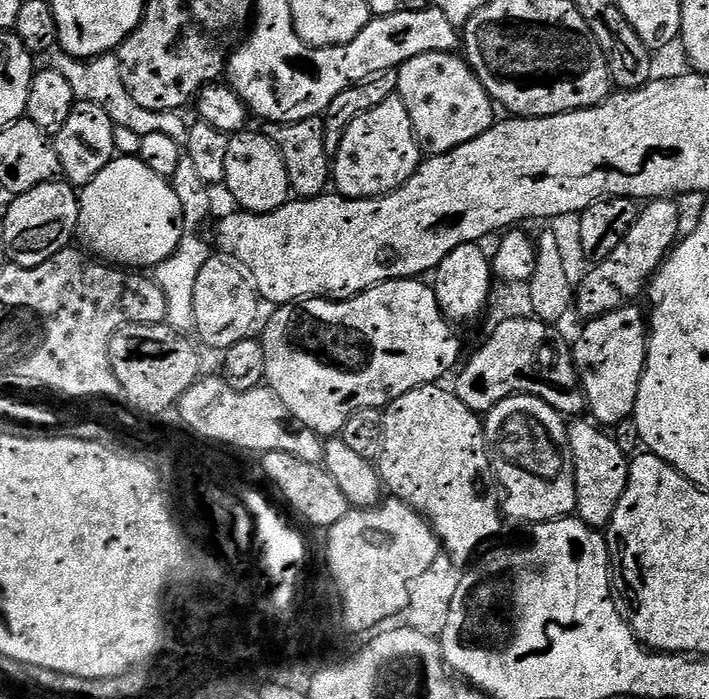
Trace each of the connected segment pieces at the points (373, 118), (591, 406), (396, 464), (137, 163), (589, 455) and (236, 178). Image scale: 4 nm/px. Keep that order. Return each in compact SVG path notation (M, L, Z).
M399 95L386 98L386 102L378 102L378 106L353 118L344 135L339 137L338 144L340 149L337 152L335 149L330 176L334 188L336 184L335 191L349 200L387 196L406 183L422 163L420 146L410 126L410 114L406 114L406 106L400 101Z
M625 306L593 316L571 341L572 361L584 389L584 399L591 419L600 426L615 426L636 411L638 386L648 357L649 325L636 306Z
M439 383L423 384L420 388L402 394L402 398L390 401L388 407L383 409L384 429L378 471L381 485L387 491L389 488L392 491L389 493L395 499L409 504L428 521L432 533L440 542L443 555L448 555L456 564L467 565L473 559L472 551L483 540L499 534L502 508L497 497L496 500L492 497L493 485L484 481L486 445L481 417L472 412L470 406L466 406L466 402L459 400L455 391L448 389L447 392L440 387L444 386Z
M117 155L116 159L108 163L106 170L94 178L94 182L82 189L79 198L79 239L84 239L83 247L93 257L109 265L125 270L152 270L174 254L179 240L183 238L182 205L175 190L165 177L154 174L154 170L150 170L150 166L146 166L139 156Z
M576 418L568 424L568 449L572 451L572 465L576 471L576 510L575 519L586 526L597 530L607 529L608 523L614 518L614 510L618 510L618 502L622 502L622 494L626 494L628 481L629 453L618 446L615 435L608 436L603 427L597 426L591 419Z
M245 130L235 133L229 139L226 146L226 174L223 183L234 194L239 207L243 211L254 213L278 210L283 204L288 203L292 191L290 178L286 174L286 162L282 162L282 154L278 150L278 146L274 146L272 139L263 131L251 132L251 130Z

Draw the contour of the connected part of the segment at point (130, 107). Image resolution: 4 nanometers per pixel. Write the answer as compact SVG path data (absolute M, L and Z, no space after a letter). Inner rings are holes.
M57 51L52 58L50 66L54 70L58 70L58 74L63 74L66 82L70 82L77 101L85 100L94 102L94 106L102 106L102 110L106 110L106 114L110 114L112 123L117 128L134 130L134 134L138 134L140 137L146 134L170 134L170 138L174 138L174 142L178 142L182 146L187 145L190 124L189 121L183 120L180 112L146 110L146 106L138 106L138 102L134 102L134 98L130 98L130 94L122 82L119 55L109 54L97 56L95 60L79 60Z

